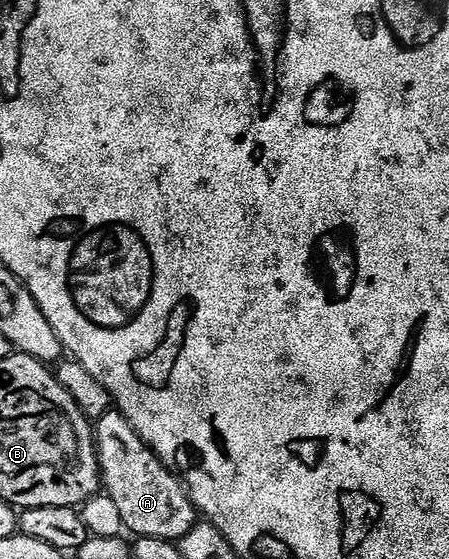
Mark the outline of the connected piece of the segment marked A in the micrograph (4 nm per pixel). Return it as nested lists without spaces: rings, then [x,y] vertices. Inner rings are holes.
[[[111,410],[103,418],[95,421],[95,439],[97,442],[97,460],[101,463],[101,483],[104,491],[119,506],[119,518],[123,518],[125,528],[133,531],[134,537],[150,536],[180,542],[191,529],[199,523],[199,513],[193,507],[193,499],[181,479],[173,469],[168,468],[150,448],[143,438],[127,422],[122,412]]]

